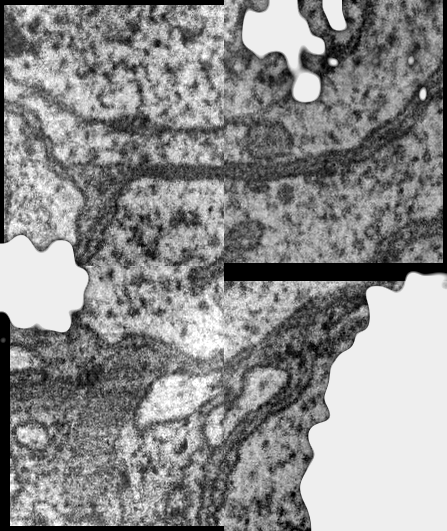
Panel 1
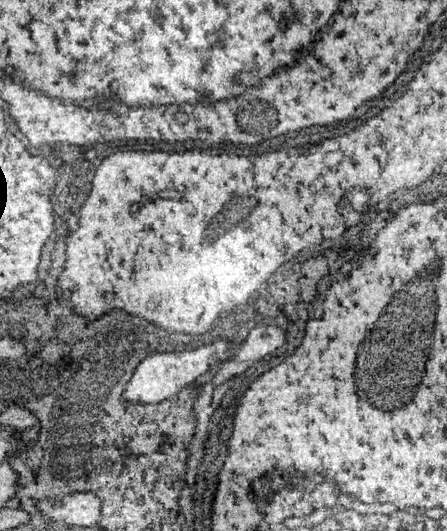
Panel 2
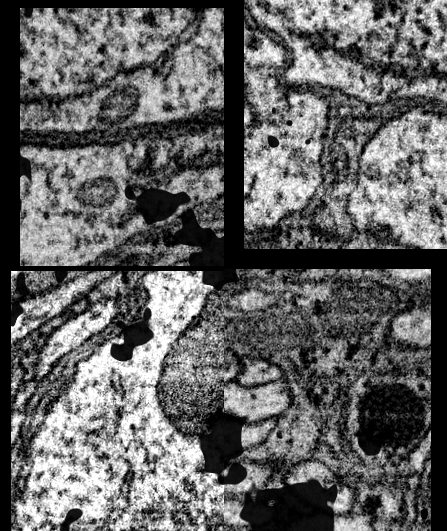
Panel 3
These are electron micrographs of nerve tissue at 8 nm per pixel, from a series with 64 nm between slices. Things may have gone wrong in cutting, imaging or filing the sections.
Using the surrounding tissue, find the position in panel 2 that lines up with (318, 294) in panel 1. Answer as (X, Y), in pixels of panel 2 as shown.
(301, 252)

